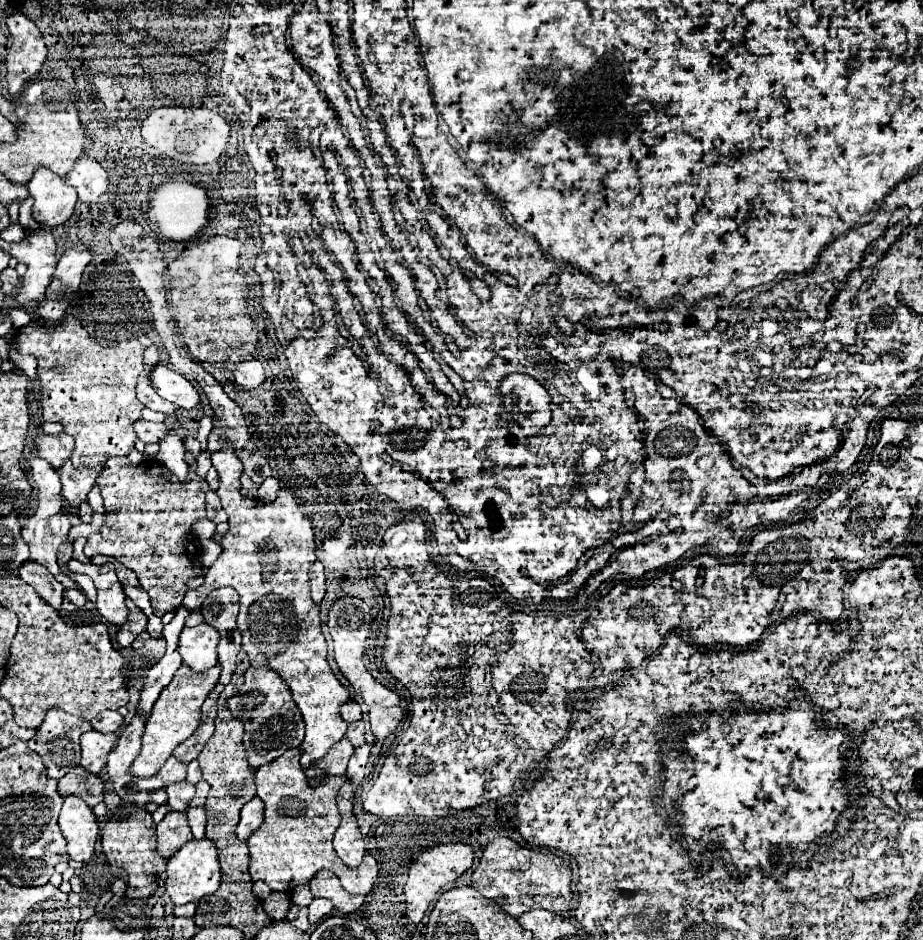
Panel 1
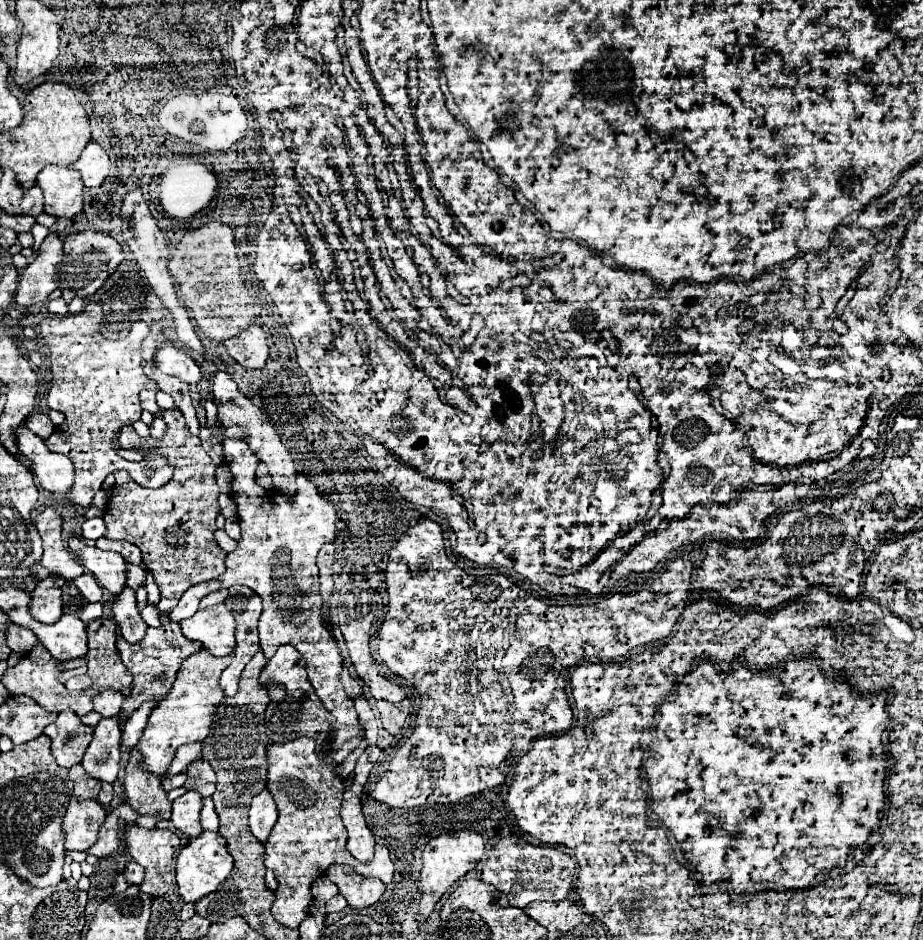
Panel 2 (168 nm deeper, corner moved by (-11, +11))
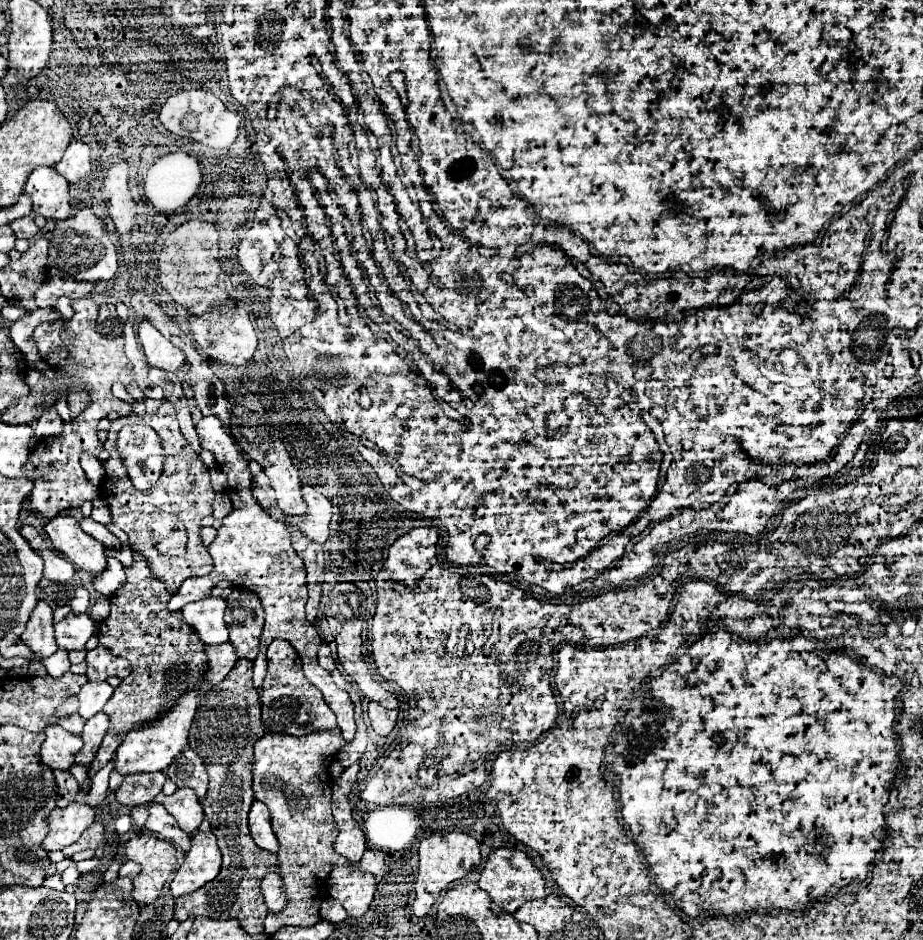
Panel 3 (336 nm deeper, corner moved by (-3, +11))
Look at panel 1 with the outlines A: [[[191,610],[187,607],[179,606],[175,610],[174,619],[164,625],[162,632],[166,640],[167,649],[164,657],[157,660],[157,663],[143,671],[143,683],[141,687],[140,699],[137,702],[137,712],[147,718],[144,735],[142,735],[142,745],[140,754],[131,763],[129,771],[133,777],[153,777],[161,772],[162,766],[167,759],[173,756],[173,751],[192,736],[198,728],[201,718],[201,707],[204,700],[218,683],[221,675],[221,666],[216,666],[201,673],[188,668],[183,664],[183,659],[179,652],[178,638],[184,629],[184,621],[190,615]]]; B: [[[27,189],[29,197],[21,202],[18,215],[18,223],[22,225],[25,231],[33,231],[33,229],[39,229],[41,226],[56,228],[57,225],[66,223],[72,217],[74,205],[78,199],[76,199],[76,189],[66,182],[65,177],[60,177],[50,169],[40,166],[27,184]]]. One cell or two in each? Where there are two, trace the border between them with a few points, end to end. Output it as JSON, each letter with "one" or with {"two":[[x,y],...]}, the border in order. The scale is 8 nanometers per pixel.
{"A":{"two":[[182,663],[159,693],[151,706],[149,715],[146,717]]},"B":{"two":[[30,195],[32,199],[30,214],[41,225]]}}

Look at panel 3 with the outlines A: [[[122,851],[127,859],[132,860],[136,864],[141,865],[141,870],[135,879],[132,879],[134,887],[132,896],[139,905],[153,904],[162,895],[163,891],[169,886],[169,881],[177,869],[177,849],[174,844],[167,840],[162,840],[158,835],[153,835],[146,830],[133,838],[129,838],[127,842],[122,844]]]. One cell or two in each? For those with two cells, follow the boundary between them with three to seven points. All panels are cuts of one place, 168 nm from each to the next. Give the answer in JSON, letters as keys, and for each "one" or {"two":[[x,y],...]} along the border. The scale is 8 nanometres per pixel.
{"A":"one"}

